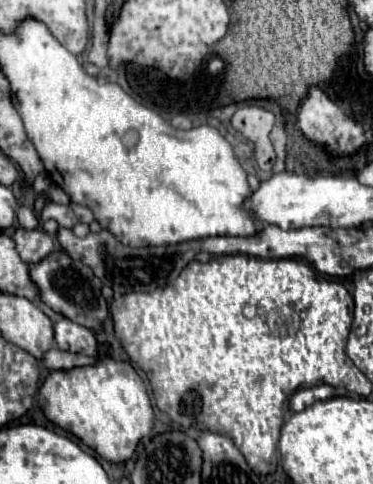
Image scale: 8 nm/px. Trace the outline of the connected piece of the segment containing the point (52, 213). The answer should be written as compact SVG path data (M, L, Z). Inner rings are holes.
M48 202L42 210L42 220L56 220L58 226L62 228L72 228L74 224L78 224L78 218L76 214L70 210L70 206L62 206L62 204L54 204L54 202Z

